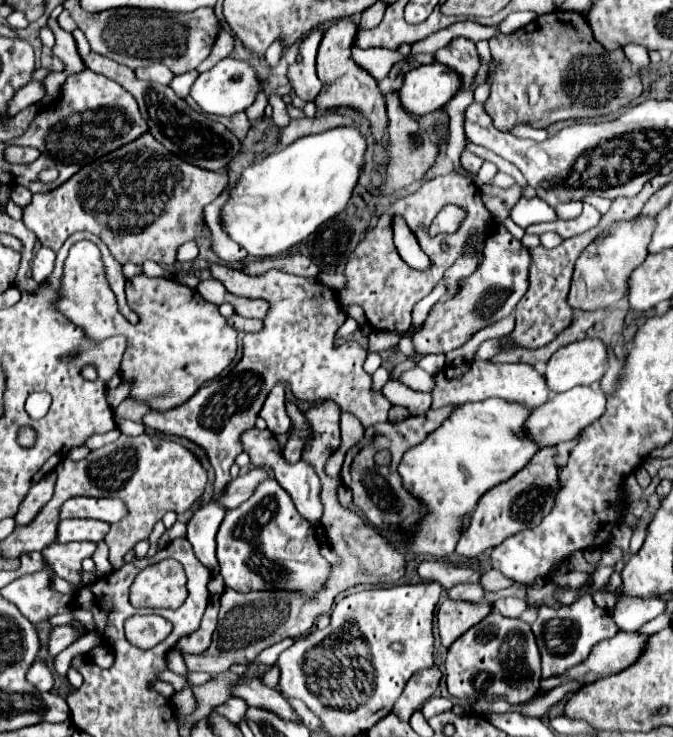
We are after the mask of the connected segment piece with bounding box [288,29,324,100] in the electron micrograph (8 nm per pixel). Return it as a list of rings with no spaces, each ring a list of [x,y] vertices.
[[[314,29],[300,42],[298,62],[294,62],[288,70],[292,88],[302,100],[314,100],[314,96],[322,88],[316,72],[316,56],[323,33],[321,29]]]

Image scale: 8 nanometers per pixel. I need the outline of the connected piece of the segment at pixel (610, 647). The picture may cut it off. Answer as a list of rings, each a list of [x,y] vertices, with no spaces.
[[[618,632],[616,636],[596,644],[596,648],[592,650],[592,656],[588,656],[588,660],[584,660],[584,664],[570,668],[562,678],[542,680],[542,692],[556,688],[558,684],[562,684],[570,678],[584,680],[586,684],[590,684],[604,676],[616,674],[616,672],[632,666],[642,656],[646,642],[648,642],[648,634]]]

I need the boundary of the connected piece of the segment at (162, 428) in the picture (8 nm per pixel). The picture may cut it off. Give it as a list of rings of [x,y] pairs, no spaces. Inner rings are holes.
[[[214,264],[210,272],[231,293],[268,302],[268,314],[262,320],[264,328],[242,338],[242,358],[226,376],[202,386],[196,396],[180,404],[180,408],[146,414],[144,424],[162,434],[188,438],[206,450],[210,464],[216,470],[212,500],[218,500],[224,494],[228,480],[232,480],[230,466],[242,452],[240,436],[254,426],[266,396],[278,382],[288,384],[294,398],[300,402],[318,404],[332,400],[338,404],[340,412],[356,416],[364,428],[388,420],[392,404],[382,392],[372,392],[372,378],[362,368],[368,352],[360,344],[334,344],[334,334],[346,320],[344,306],[334,288],[318,278],[294,276],[280,270],[250,276],[242,270]]]

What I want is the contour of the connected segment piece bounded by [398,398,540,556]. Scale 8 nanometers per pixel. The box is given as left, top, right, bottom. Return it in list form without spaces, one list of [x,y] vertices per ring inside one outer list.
[[[492,398],[470,402],[452,412],[452,416],[428,434],[422,444],[404,454],[398,466],[404,486],[428,506],[428,516],[414,534],[410,546],[412,552],[450,556],[456,550],[462,532],[462,516],[476,508],[476,502],[484,492],[514,476],[540,450],[540,446],[524,432],[530,414],[532,408],[524,408],[524,404],[508,404],[506,400]]]

